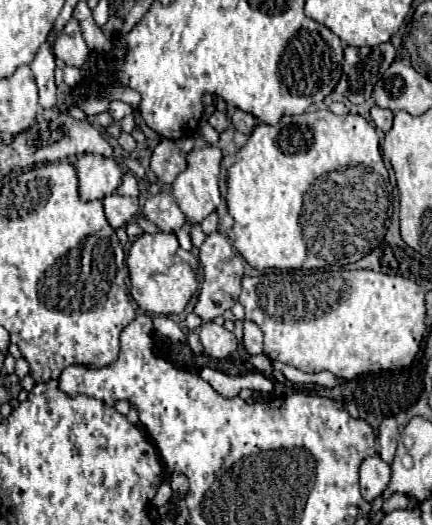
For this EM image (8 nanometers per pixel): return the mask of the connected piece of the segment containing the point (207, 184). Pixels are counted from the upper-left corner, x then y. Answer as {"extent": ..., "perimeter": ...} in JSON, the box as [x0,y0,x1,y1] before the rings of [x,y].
{"extent":[173,146,221,224],"perimeter":[[[199,146],[193,148],[187,154],[187,170],[181,172],[175,182],[173,182],[173,194],[183,210],[187,222],[191,224],[201,224],[205,216],[215,212],[217,202],[221,202],[219,189],[219,162],[221,162],[221,150],[215,146]]]}

